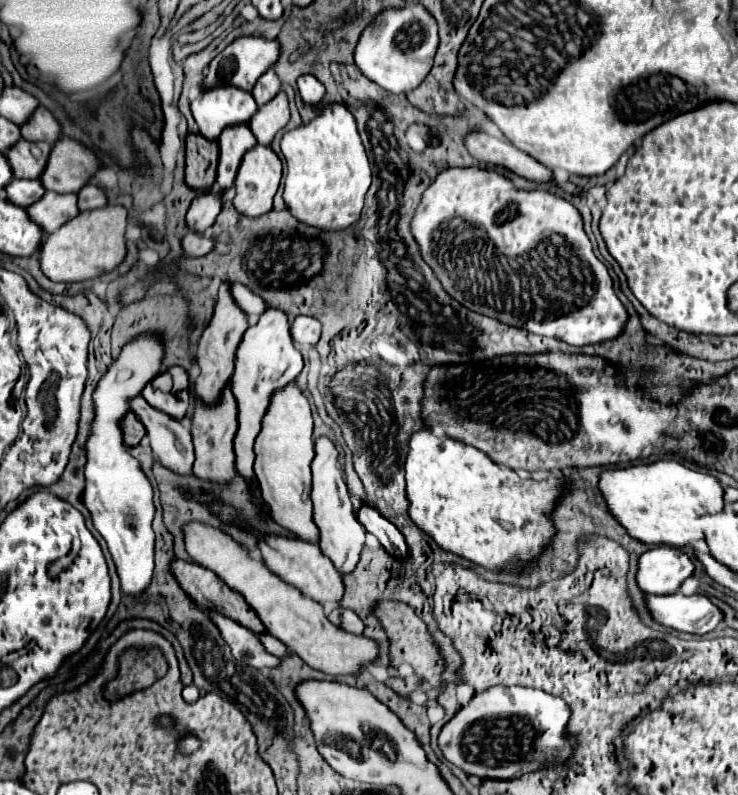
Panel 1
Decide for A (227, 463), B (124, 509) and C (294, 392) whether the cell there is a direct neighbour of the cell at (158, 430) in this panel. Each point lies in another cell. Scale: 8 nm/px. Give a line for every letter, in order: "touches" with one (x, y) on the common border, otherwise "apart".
A: touches (193, 447)
B: touches (130, 399)
C: apart

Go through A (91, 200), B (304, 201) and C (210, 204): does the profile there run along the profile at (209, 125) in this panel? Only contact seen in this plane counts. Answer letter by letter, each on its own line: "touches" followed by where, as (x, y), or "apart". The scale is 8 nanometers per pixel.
A: apart
B: apart
C: apart

